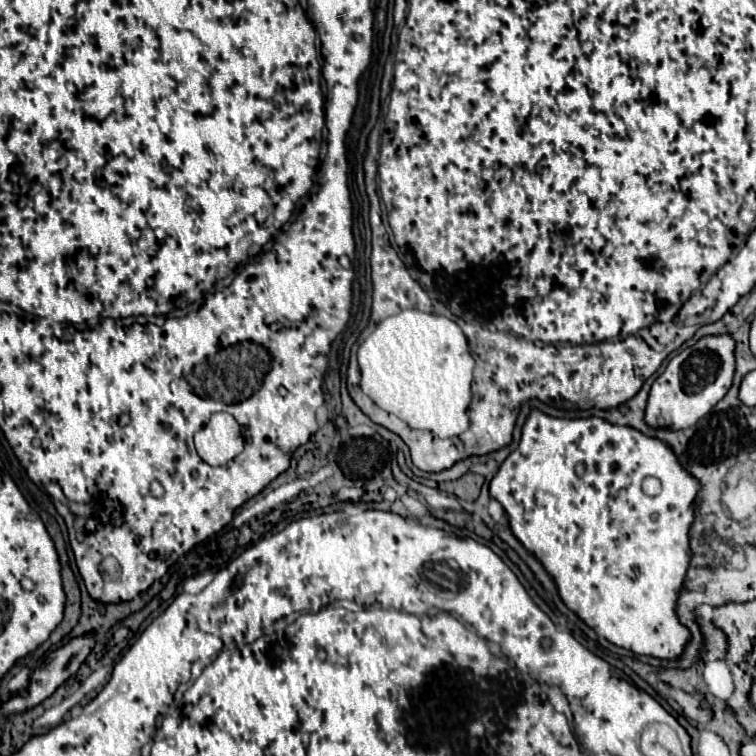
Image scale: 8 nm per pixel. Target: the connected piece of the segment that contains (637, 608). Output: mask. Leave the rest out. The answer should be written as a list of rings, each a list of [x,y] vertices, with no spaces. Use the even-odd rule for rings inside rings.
[[[531,409],[523,431],[521,431],[521,441],[517,451],[511,451],[509,457],[501,463],[499,471],[495,473],[495,477],[489,483],[489,493],[491,497],[501,497],[497,499],[507,517],[509,517],[509,527],[513,531],[513,535],[519,539],[519,543],[545,567],[545,571],[553,577],[559,597],[563,599],[563,603],[575,611],[587,627],[591,627],[597,635],[605,637],[607,641],[611,641],[617,647],[629,649],[637,655],[651,655],[657,659],[679,659],[685,653],[687,643],[691,641],[691,631],[679,621],[677,617],[677,599],[681,593],[681,587],[685,583],[685,575],[689,571],[689,563],[693,559],[693,549],[689,547],[689,527],[693,525],[695,519],[695,497],[701,489],[699,479],[693,479],[693,475],[681,465],[681,461],[677,459],[677,455],[673,453],[673,449],[667,443],[661,443],[661,439],[645,435],[643,431],[633,431],[633,427],[621,427],[621,423],[609,423],[607,419],[557,419],[557,417],[549,417],[537,409]],[[583,463],[585,471],[583,475],[577,475],[577,465]],[[645,477],[657,477],[663,485],[661,493],[655,497],[647,497],[641,491],[641,483]],[[651,513],[657,513],[657,519],[651,519]]]

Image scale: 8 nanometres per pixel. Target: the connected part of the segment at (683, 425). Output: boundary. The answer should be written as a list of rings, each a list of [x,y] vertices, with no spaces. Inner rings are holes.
[[[707,335],[701,337],[693,347],[687,347],[679,355],[675,355],[651,385],[645,421],[651,427],[687,429],[695,425],[703,415],[707,415],[711,407],[727,395],[733,383],[735,345],[737,341],[733,339],[733,335]]]

